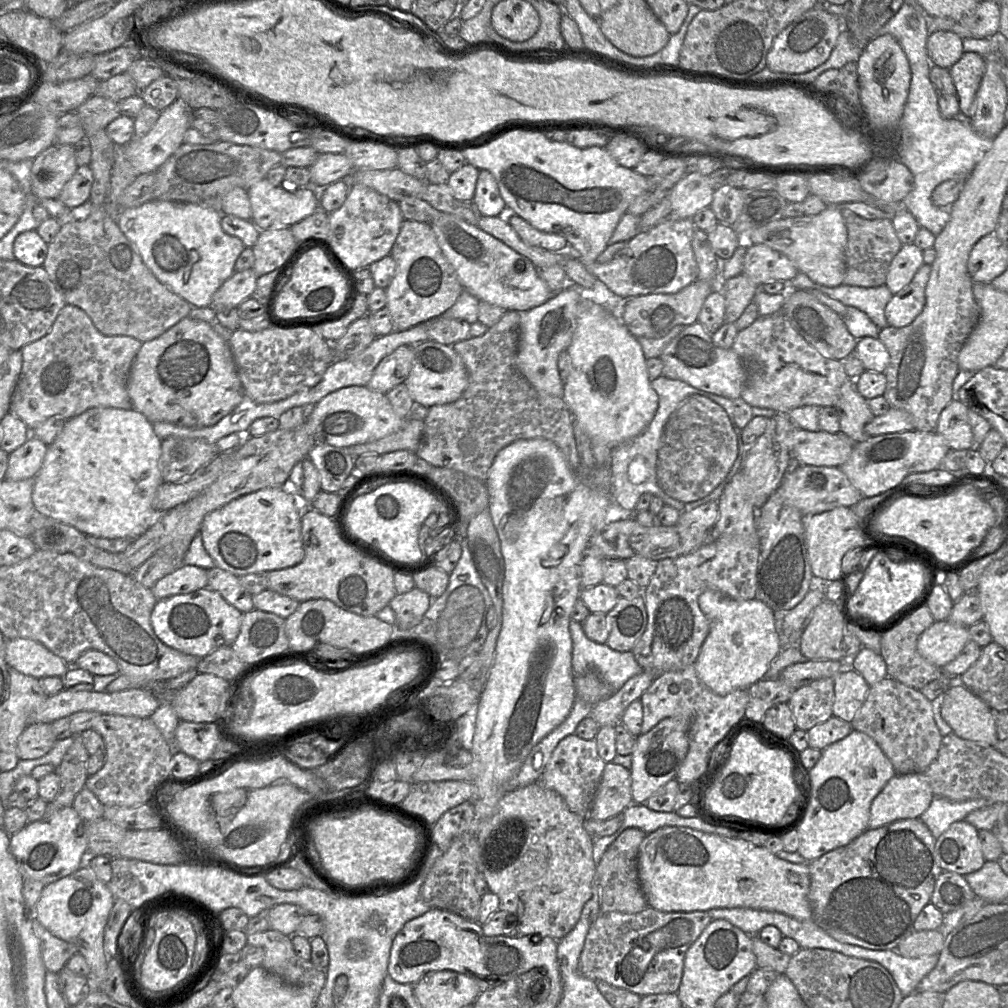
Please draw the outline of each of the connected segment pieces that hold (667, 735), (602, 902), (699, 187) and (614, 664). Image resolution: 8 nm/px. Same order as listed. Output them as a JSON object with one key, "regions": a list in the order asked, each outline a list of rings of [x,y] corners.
{"regions":[[[[668,717],[636,738],[630,769],[633,803],[645,804],[656,790],[675,778],[688,751],[688,729],[689,722],[686,717]]],[[[637,828],[624,830],[617,839],[611,843],[604,852],[592,882],[591,923],[609,912],[636,914],[648,907],[647,899],[642,890],[638,872],[639,846],[646,834]]],[[[688,172],[669,192],[673,217],[691,219],[698,211],[710,207],[714,191],[707,175]]],[[[580,622],[569,624],[572,639],[572,670],[575,676],[588,672],[597,672],[612,691],[620,689],[625,682],[641,673],[642,667],[637,663],[632,651],[619,652],[606,643],[600,644],[590,640]]]]}

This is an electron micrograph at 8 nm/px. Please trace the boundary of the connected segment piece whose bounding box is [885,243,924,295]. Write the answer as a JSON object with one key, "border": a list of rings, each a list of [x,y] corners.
{"border":[[[913,243],[902,245],[889,265],[885,285],[893,295],[898,293],[911,282],[923,264],[923,250]]]}

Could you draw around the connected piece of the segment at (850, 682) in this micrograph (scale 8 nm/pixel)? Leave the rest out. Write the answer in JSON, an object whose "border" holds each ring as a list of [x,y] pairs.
{"border":[[[853,670],[837,674],[833,677],[833,681],[833,716],[850,723],[865,701],[870,686]]]}

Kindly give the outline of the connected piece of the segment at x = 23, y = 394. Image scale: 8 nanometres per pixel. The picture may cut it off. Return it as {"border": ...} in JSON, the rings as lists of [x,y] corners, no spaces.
{"border":[[[66,304],[49,333],[20,350],[23,362],[10,411],[33,430],[52,416],[68,420],[96,407],[133,409],[127,379],[141,346],[130,336],[103,335],[85,311]]]}

